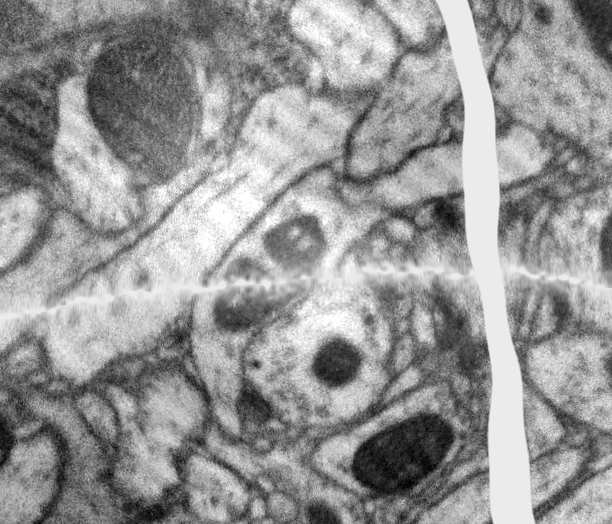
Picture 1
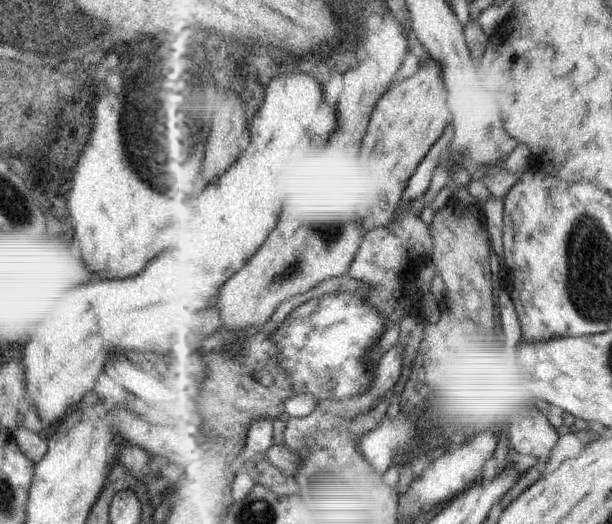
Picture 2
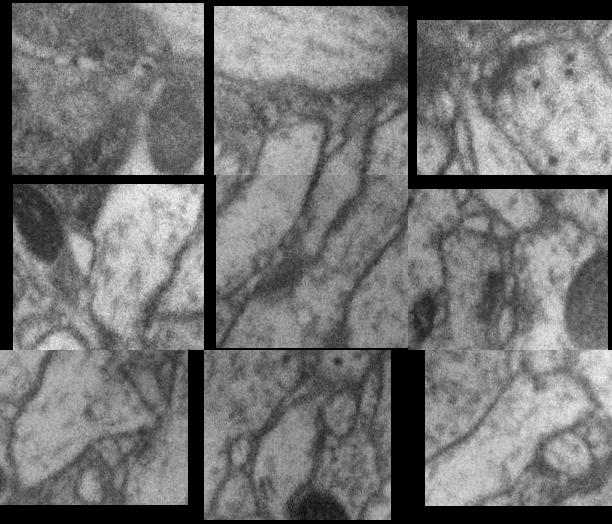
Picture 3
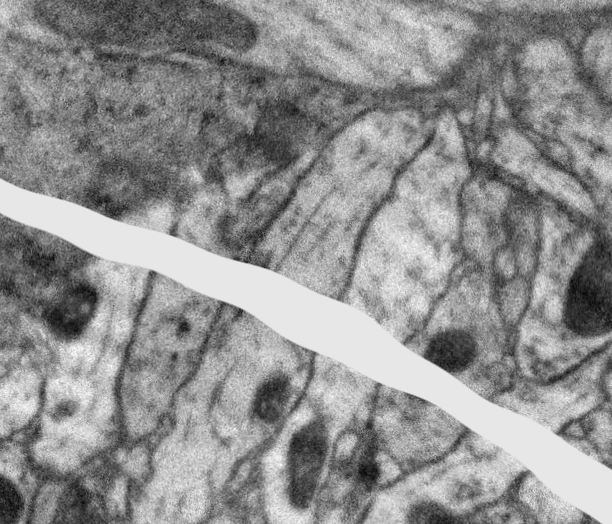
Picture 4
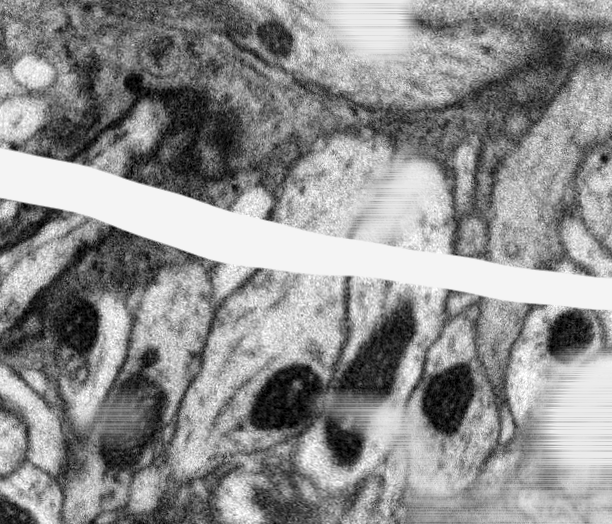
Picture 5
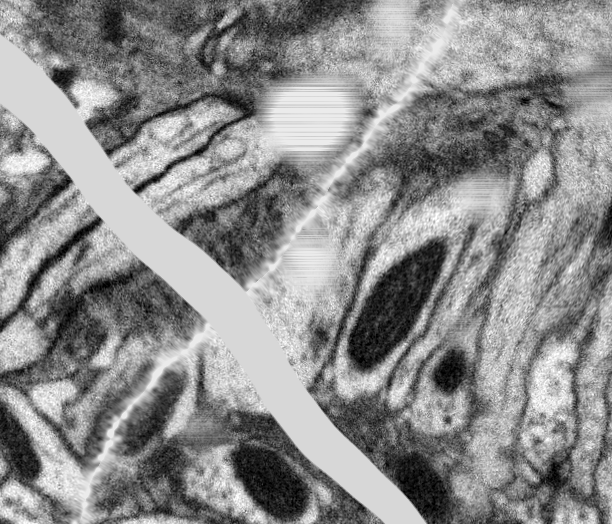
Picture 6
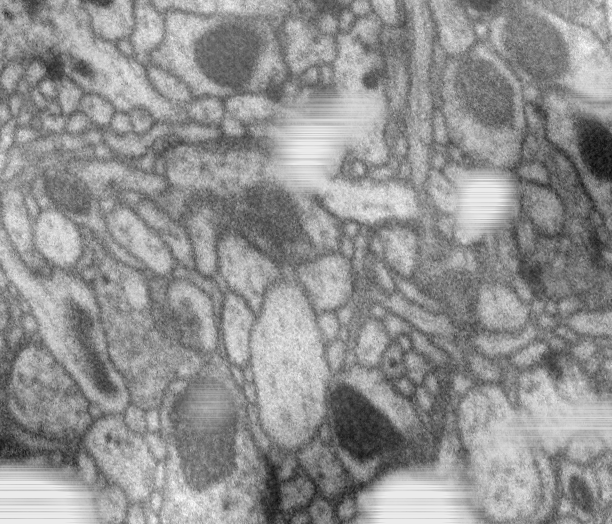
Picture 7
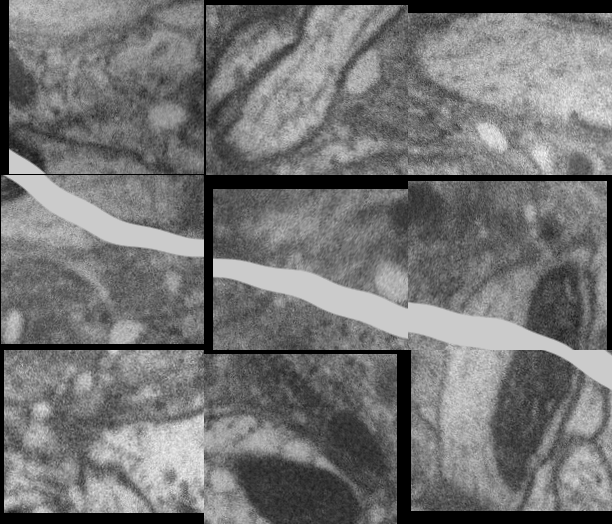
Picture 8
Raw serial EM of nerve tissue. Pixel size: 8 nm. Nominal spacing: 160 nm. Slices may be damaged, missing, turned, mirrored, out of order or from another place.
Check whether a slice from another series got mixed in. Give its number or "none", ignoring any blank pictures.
7

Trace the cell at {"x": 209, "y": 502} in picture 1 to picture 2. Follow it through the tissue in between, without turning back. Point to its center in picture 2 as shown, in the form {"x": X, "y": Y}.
{"x": 65, "y": 488}

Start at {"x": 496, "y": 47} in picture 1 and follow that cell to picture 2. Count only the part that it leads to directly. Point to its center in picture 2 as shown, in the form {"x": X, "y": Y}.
{"x": 411, "y": 116}

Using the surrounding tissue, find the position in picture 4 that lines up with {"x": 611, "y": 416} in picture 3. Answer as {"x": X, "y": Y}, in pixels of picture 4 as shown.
{"x": 607, "y": 413}

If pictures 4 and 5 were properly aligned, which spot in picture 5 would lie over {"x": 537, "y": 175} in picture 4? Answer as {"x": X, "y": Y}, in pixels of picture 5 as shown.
{"x": 532, "y": 192}

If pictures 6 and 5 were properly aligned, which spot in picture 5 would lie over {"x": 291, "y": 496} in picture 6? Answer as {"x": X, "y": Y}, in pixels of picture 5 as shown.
{"x": 302, "y": 522}

